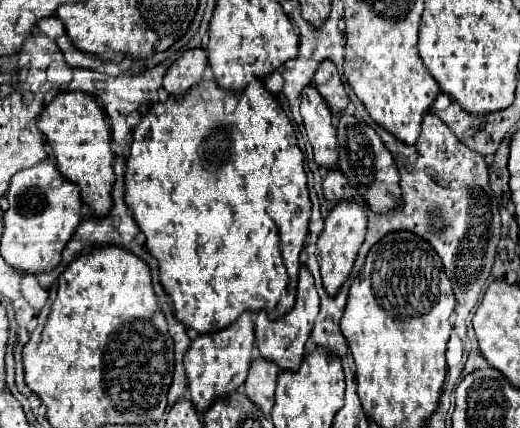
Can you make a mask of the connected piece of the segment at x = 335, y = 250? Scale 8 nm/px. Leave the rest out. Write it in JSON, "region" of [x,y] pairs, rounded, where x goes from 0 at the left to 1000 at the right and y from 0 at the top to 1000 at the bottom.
{"region":[[[656,470],[633,493],[633,507],[625,512],[625,540],[610,558],[610,610],[617,619],[617,652],[633,694],[644,694],[652,671],[667,657],[683,619],[690,577],[702,558],[702,540],[706,540],[706,502],[694,474]]]}

